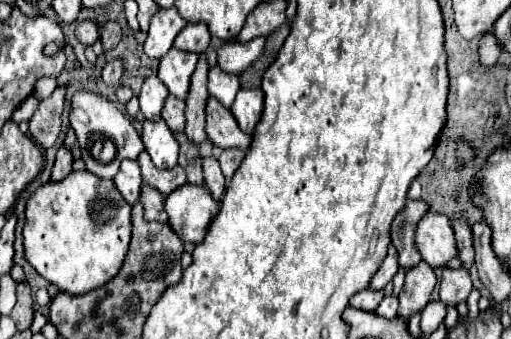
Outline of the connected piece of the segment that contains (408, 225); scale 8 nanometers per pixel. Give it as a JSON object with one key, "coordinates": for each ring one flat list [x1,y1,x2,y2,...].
{"coordinates":[[407,199,407,205,391,223,391,243,395,245,399,253,399,265,409,269,421,261,421,255,417,253,415,245,415,227,421,221,421,215,425,215,431,209,431,205,423,199]]}

